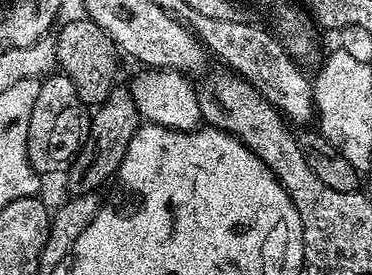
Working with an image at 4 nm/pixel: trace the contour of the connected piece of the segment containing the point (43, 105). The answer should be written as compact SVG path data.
M56 71L39 81L37 103L33 103L33 115L29 115L27 132L27 158L40 175L59 173L67 164L78 158L85 136L85 106L79 92L67 74Z

